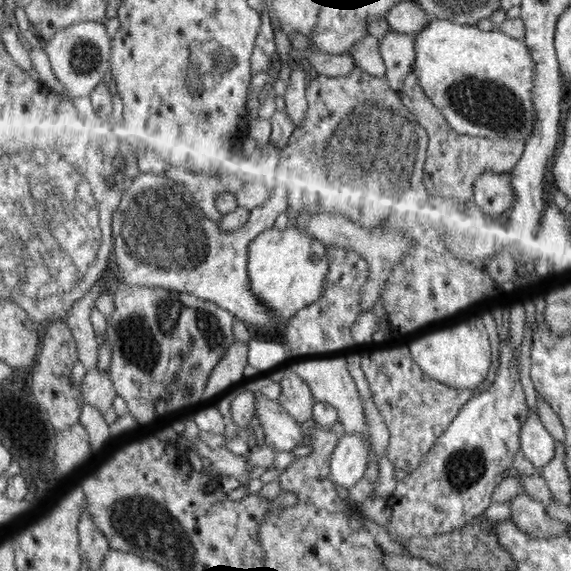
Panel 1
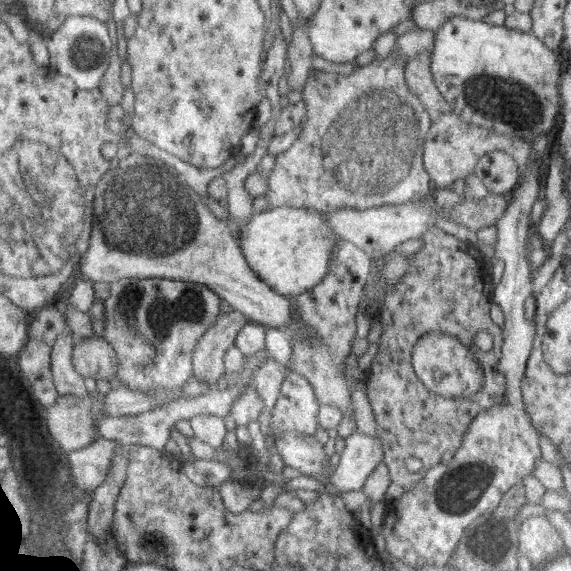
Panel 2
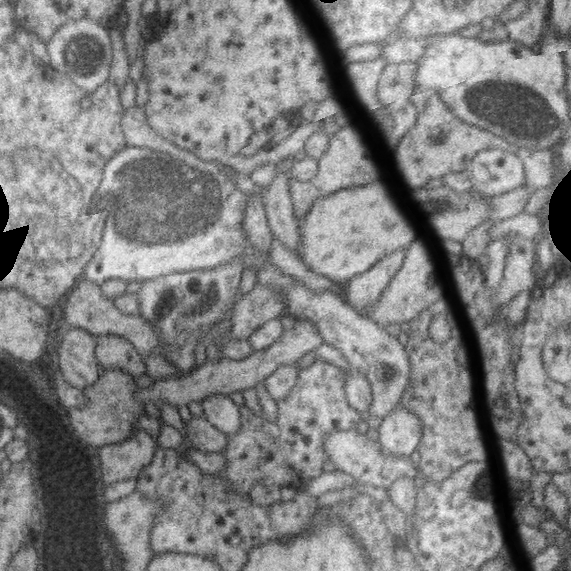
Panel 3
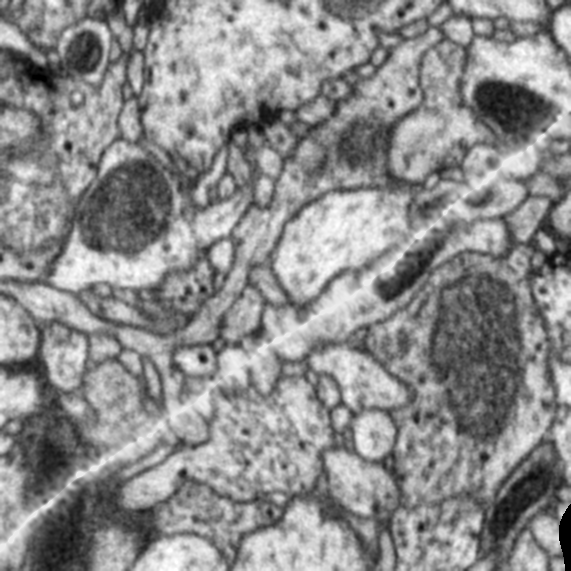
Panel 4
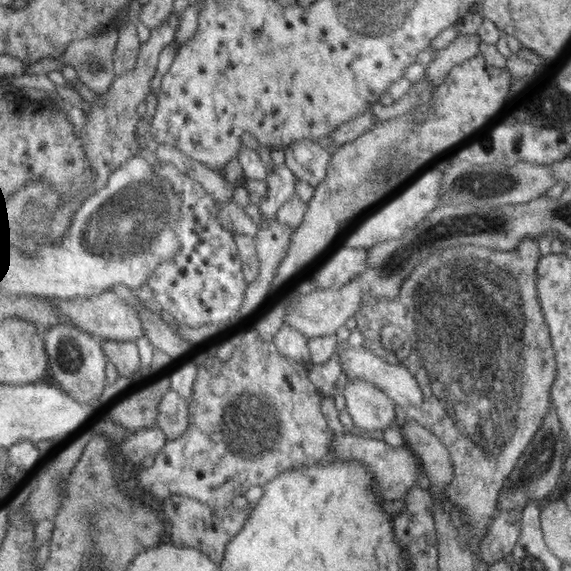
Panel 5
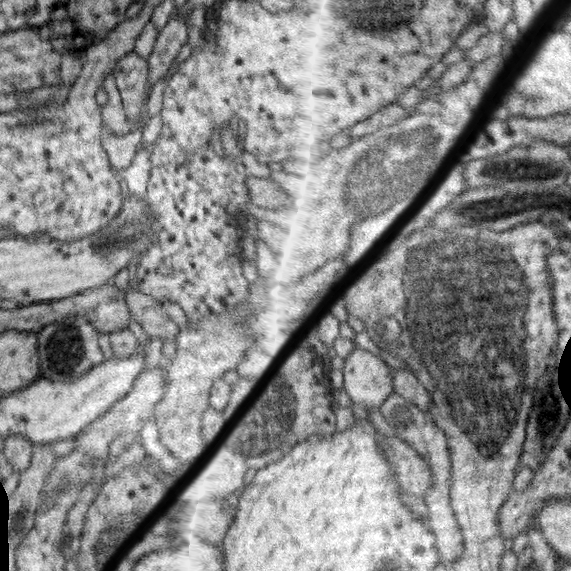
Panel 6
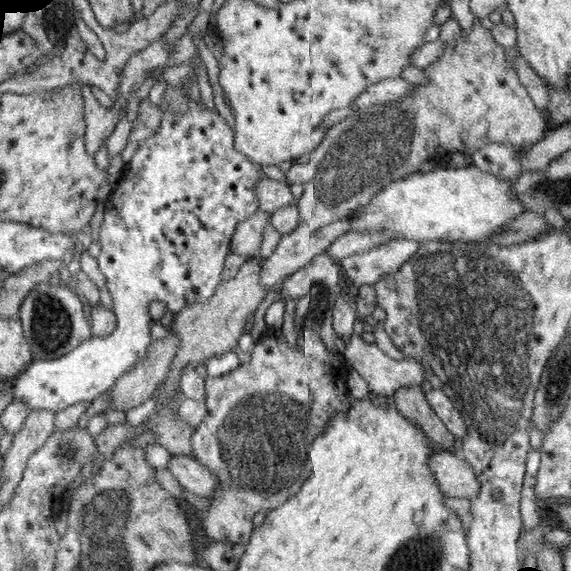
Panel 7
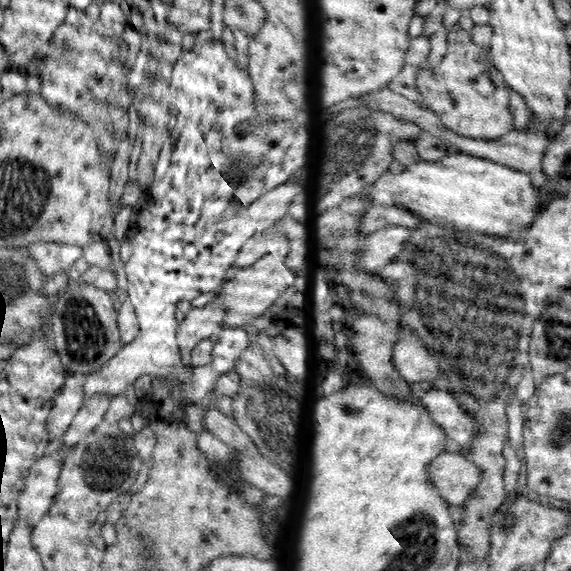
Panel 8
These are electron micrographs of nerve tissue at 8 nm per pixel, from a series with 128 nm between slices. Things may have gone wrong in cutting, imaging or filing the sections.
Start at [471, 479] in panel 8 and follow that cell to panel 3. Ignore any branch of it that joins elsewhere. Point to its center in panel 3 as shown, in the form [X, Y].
[355, 454]

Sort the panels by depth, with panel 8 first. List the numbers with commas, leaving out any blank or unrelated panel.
8, 7, 6, 5, 4, 3, 2, 1

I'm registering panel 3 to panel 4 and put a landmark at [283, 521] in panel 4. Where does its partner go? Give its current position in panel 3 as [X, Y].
[295, 517]

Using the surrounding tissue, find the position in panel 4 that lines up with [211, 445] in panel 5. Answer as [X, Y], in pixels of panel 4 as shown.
[228, 446]

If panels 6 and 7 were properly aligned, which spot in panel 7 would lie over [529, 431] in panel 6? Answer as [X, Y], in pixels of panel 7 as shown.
[533, 434]

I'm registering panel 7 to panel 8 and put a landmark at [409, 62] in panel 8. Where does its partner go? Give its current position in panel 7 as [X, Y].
[441, 58]

